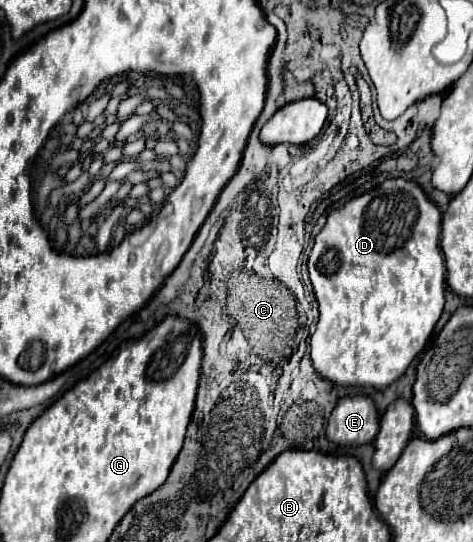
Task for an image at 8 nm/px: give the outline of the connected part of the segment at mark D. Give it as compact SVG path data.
M395 178L395 180L385 180L377 188L365 192L363 196L357 196L349 200L343 208L333 210L327 216L327 222L323 230L317 234L311 256L309 256L309 280L313 284L313 292L319 302L319 322L317 330L311 336L311 360L315 370L341 386L373 386L377 390L385 390L389 384L393 384L397 378L403 376L403 372L409 368L413 358L423 350L427 338L431 336L443 304L445 304L445 258L439 248L439 232L441 232L441 212L437 206L429 200L429 196L421 190L421 186L415 180L405 180L405 178Z

